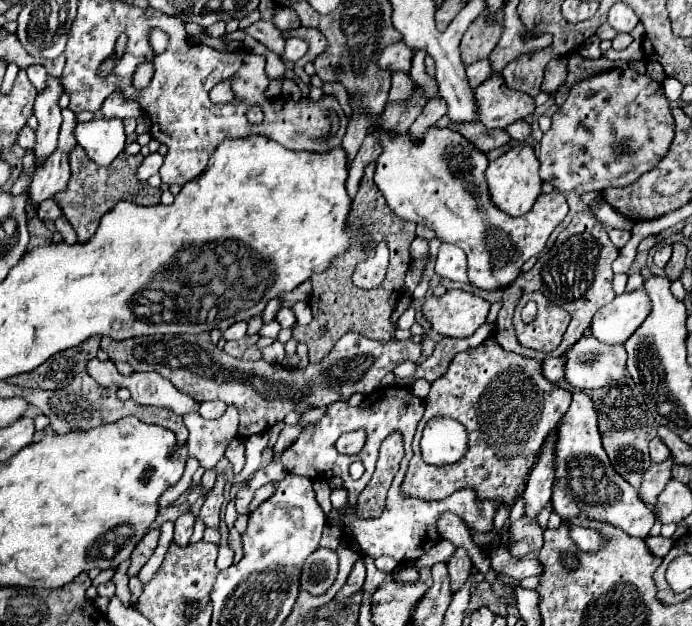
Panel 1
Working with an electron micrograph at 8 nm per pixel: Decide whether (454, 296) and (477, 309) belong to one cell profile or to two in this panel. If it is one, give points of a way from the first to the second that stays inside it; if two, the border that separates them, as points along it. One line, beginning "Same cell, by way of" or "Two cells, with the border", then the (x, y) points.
Same cell, by way of (474, 310)

